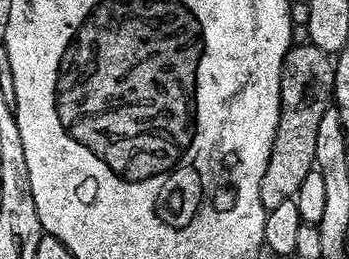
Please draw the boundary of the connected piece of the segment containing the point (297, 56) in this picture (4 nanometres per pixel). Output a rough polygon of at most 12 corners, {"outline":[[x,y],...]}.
{"outline":[[294,43],[259,198],[294,199],[333,98],[330,53]]}

